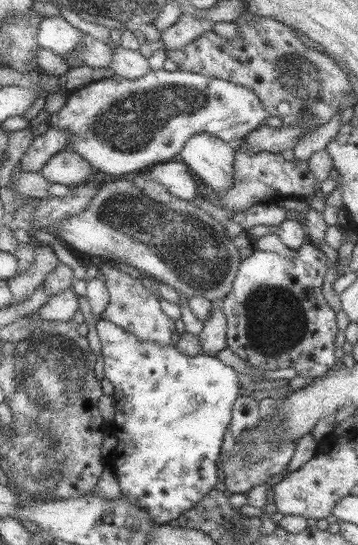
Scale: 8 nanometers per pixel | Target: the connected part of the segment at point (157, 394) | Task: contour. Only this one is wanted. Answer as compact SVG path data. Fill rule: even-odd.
M97 319L96 333L98 335L101 347L100 354L103 356L103 373L105 379L109 381L113 387L111 394L114 406L113 417L109 423L109 430L111 430L113 438L116 440L115 450L113 451L112 458L110 459L109 466L113 469L113 474L120 490L120 497L127 500L131 506L147 512L152 523L167 524L171 519L178 518L185 510L192 509L195 503L198 503L204 498L211 487L216 485L215 475L217 475L217 467L215 467L215 459L219 453L219 445L221 445L221 437L225 435L230 420L231 406L233 400L239 396L239 382L237 382L237 372L231 369L231 366L225 367L219 357L207 354L197 354L195 357L183 357L181 353L177 353L175 346L168 346L167 344L156 344L151 340L140 340L131 332L123 331L117 324Z

